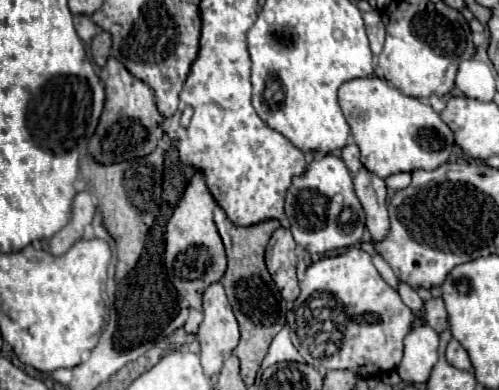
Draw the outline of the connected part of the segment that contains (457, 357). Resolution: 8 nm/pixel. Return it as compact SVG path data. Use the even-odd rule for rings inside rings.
M450 339L448 347L446 347L446 361L456 369L464 369L464 371L472 369L468 353L464 351L464 347L456 339Z

